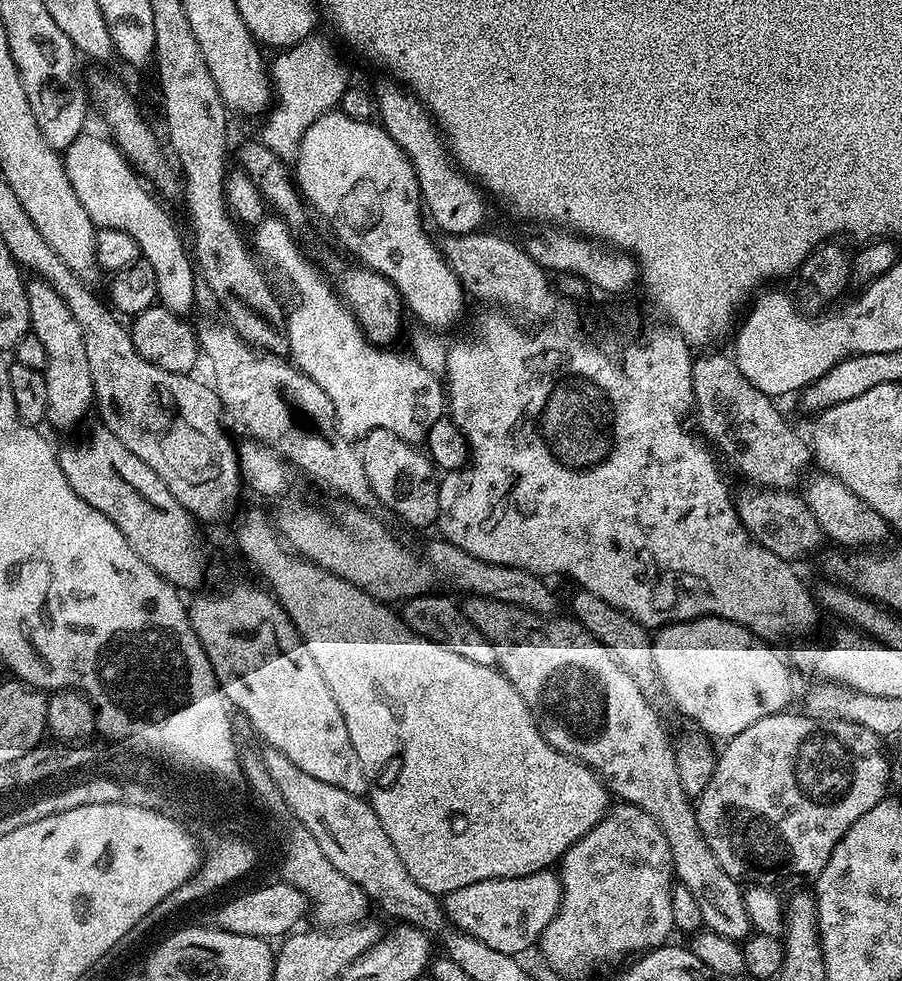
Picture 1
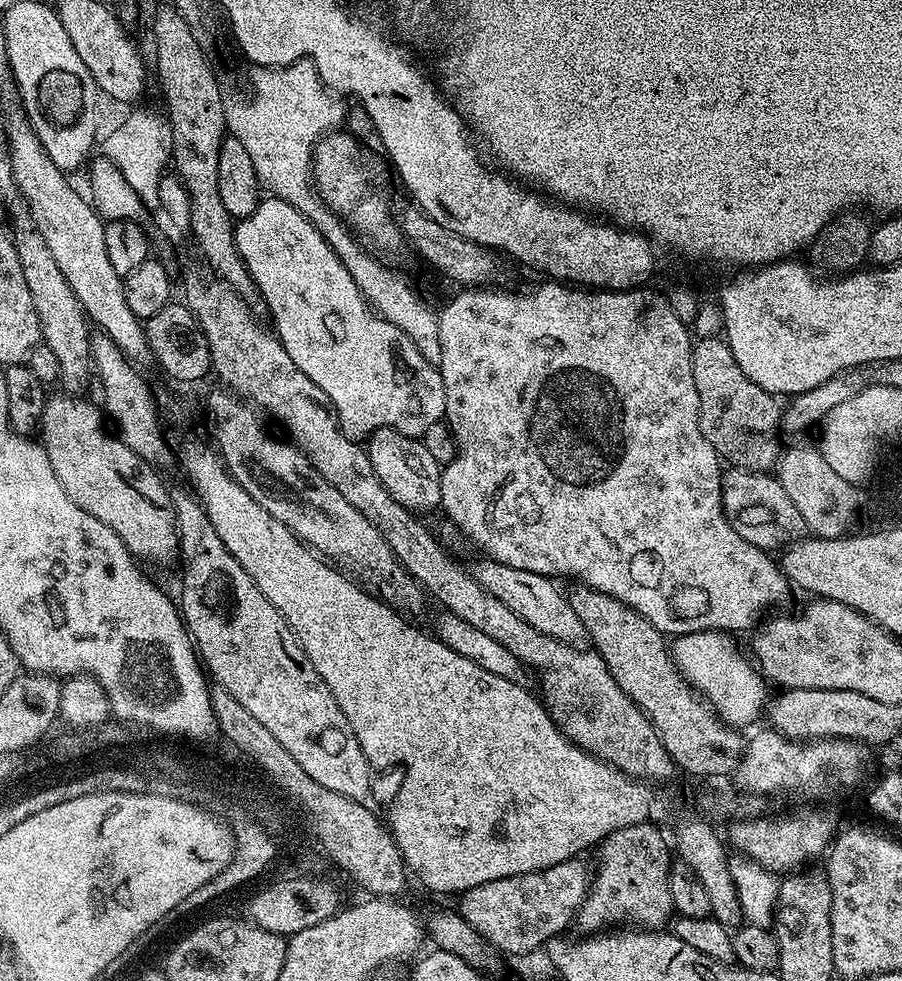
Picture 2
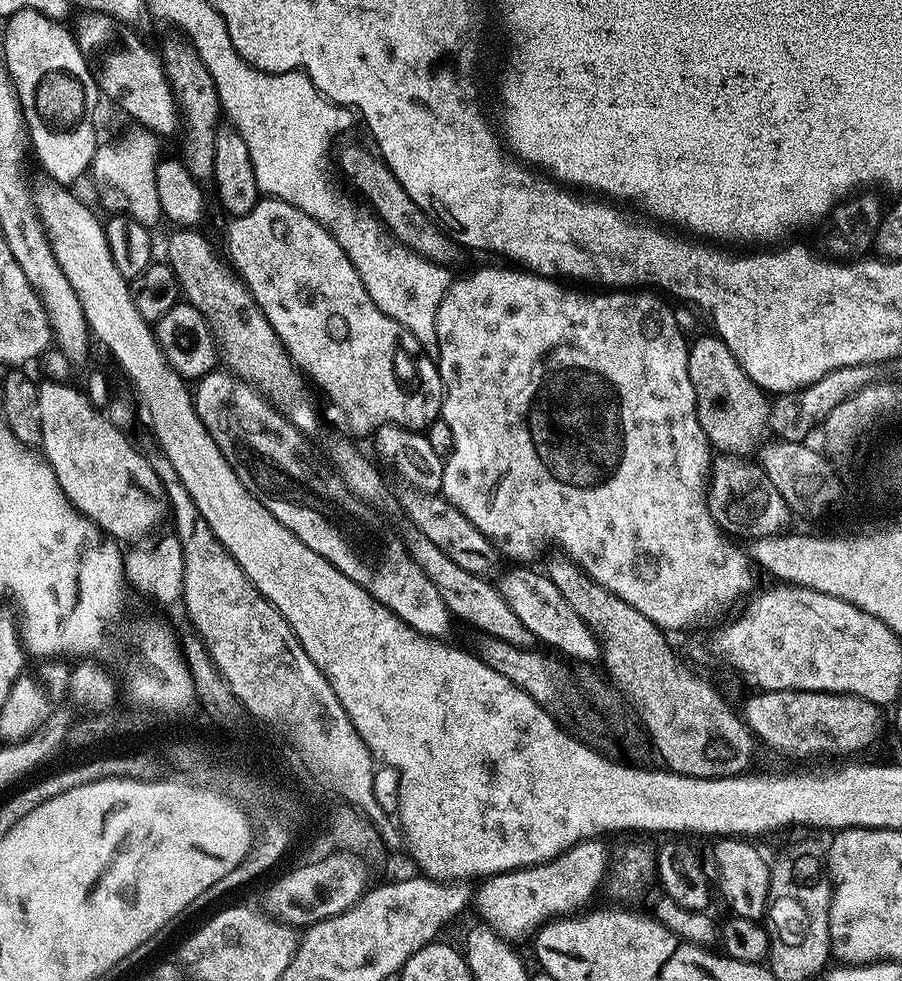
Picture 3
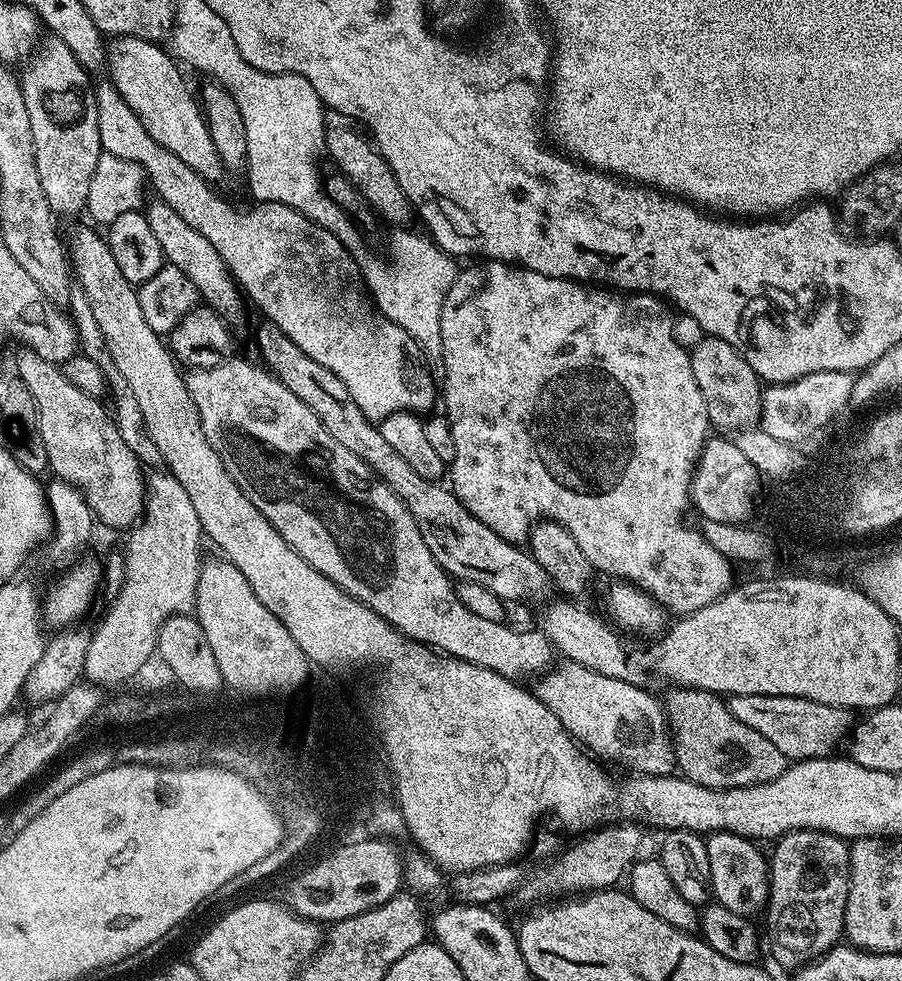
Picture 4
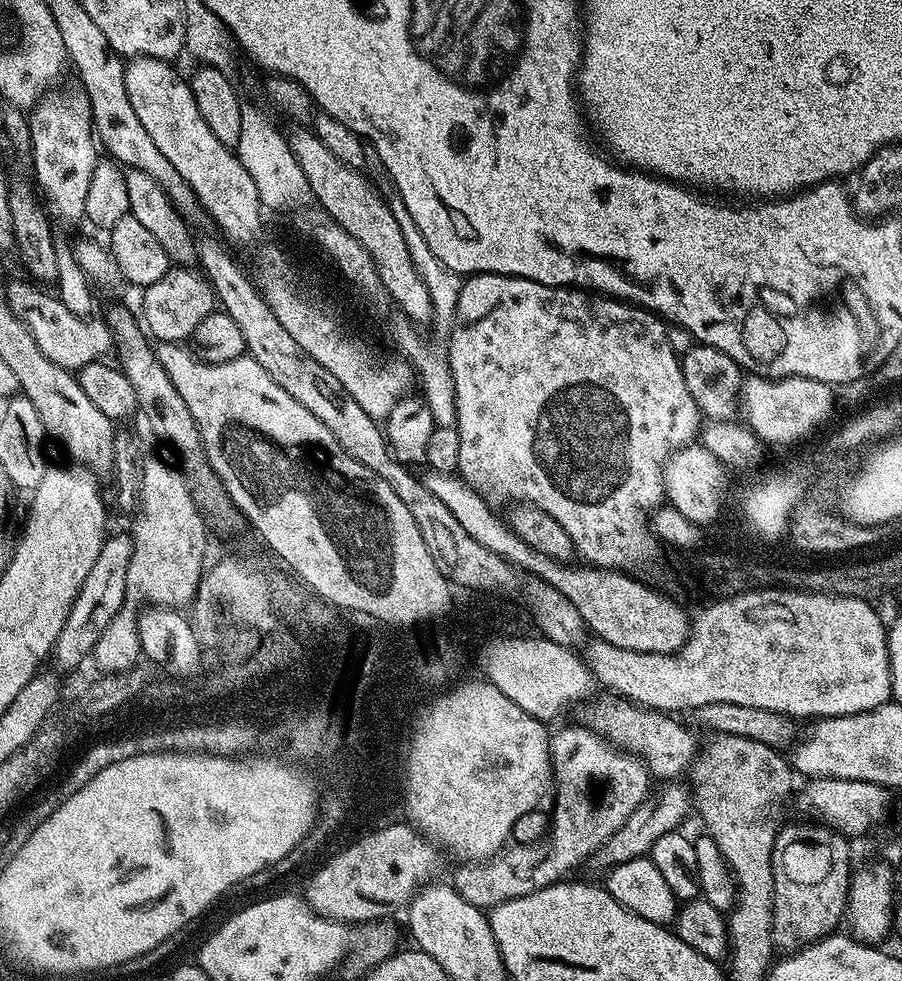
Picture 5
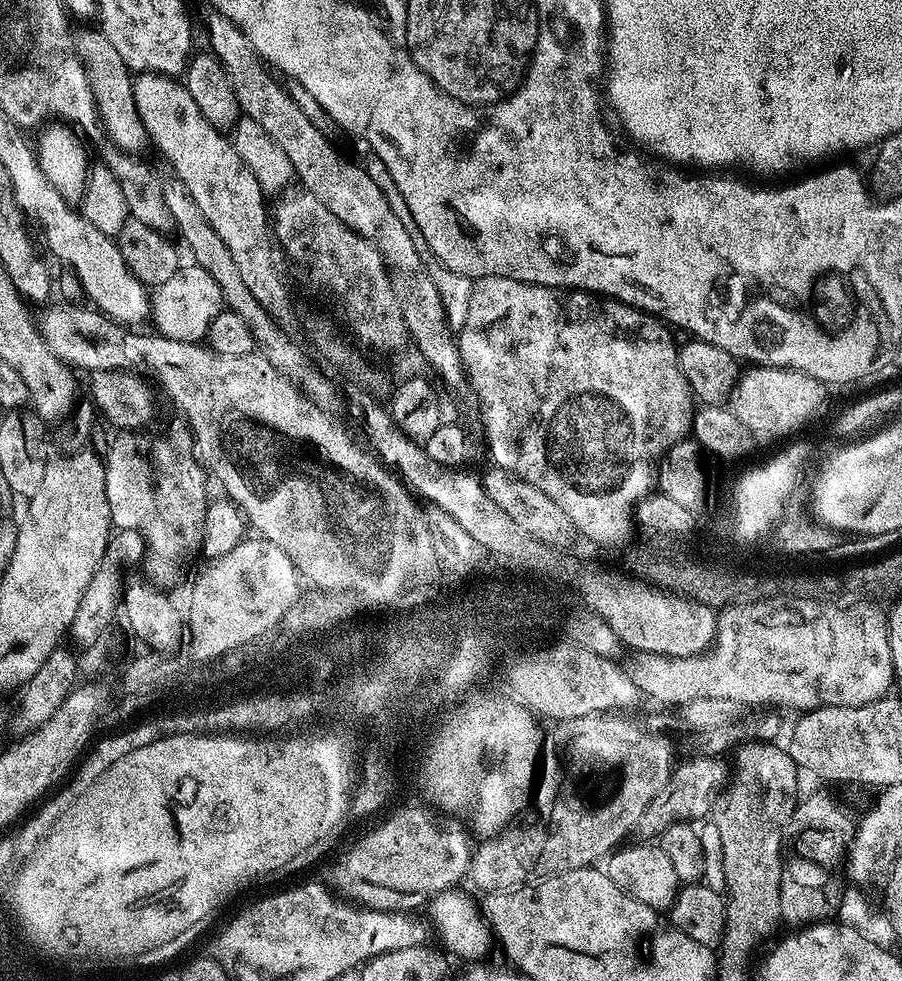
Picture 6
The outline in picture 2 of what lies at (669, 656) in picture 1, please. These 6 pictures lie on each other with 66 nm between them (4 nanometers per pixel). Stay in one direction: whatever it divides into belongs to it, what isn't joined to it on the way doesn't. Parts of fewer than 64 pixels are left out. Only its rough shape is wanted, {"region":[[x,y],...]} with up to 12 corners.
{"region":[[729,633],[675,637],[677,670],[725,724],[761,715],[769,685]]}

